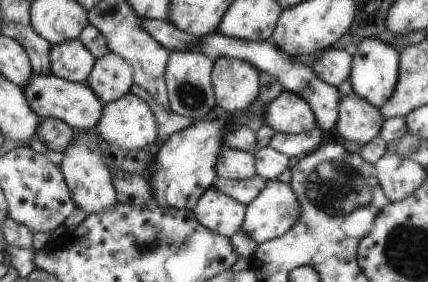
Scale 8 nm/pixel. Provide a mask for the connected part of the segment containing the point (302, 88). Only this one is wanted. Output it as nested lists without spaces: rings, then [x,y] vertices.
[[[211,32],[210,34],[202,36],[200,42],[193,50],[207,56],[211,61],[214,61],[215,58],[225,56],[250,63],[259,71],[264,71],[277,79],[283,90],[293,92],[299,97],[302,97],[311,108],[316,126],[321,131],[326,132],[335,125],[340,100],[337,87],[333,87],[321,81],[321,79],[315,75],[315,72],[304,62],[292,62],[280,49],[271,43],[270,40],[245,41],[228,38],[217,32]]]

